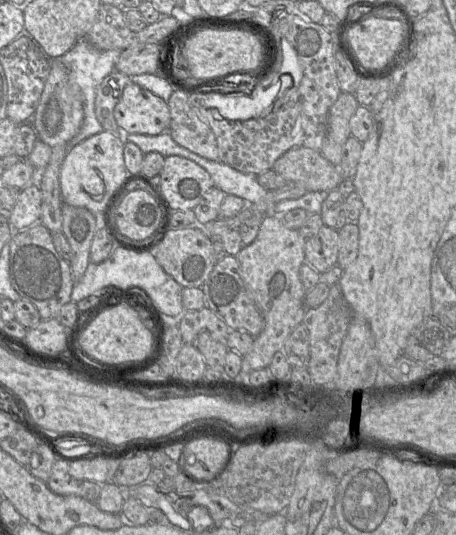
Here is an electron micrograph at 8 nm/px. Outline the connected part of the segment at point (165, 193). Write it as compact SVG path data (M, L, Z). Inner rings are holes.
M182 156L165 157L157 183L169 213L193 209L214 184L209 173Z

